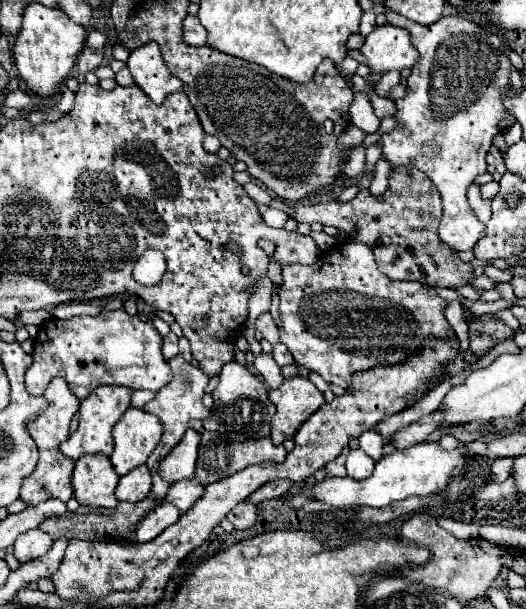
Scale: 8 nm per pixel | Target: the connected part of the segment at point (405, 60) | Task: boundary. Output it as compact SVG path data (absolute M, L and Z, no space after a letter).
M389 23L375 27L375 31L367 35L361 53L367 59L369 69L379 75L391 69L401 71L417 63L417 49L411 45L409 33Z

